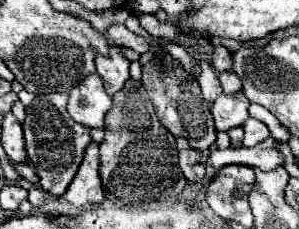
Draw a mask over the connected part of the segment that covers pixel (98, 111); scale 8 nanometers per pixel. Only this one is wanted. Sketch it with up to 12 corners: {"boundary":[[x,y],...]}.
{"boundary":[[96,72],[70,92],[68,112],[84,126],[102,128],[112,108]]}

